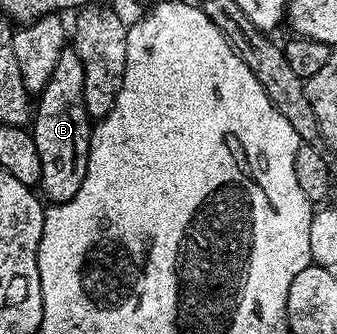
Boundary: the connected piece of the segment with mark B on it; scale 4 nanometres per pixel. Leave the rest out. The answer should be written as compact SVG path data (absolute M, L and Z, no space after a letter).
M65 47L64 51L61 52L58 66L54 66L54 74L44 91L39 93L38 100L40 100L40 105L37 108L35 105L34 119L30 124L34 146L38 146L38 162L41 163L38 188L45 201L52 200L48 202L53 205L64 204L70 198L74 198L74 194L78 194L78 190L82 186L82 178L86 178L86 166L92 145L93 125L90 123L84 101L84 71L75 47Z

